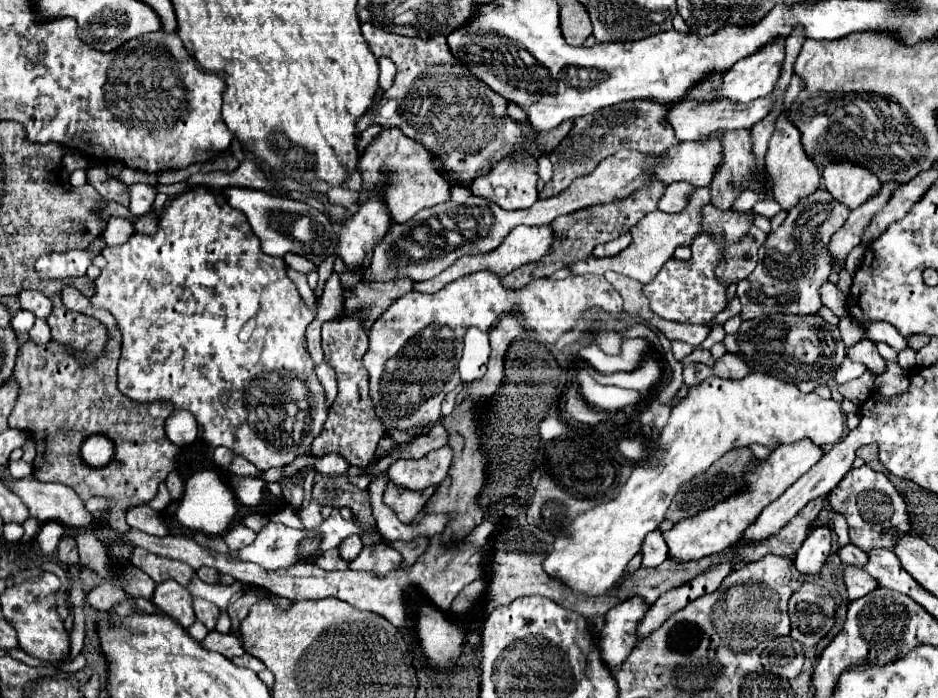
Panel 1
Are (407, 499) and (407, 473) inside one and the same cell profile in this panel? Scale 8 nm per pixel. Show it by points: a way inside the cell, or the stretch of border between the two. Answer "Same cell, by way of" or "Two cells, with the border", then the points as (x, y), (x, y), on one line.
Two cells, with the border (389, 481), (392, 481), (394, 484), (399, 485), (399, 487), (403, 487), (403, 489), (413, 491), (420, 491), (425, 490), (429, 487), (436, 487)

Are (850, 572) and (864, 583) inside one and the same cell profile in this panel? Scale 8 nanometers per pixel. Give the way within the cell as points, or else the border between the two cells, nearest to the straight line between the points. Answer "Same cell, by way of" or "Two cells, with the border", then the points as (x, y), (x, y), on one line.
Same cell, by way of (857, 576)

